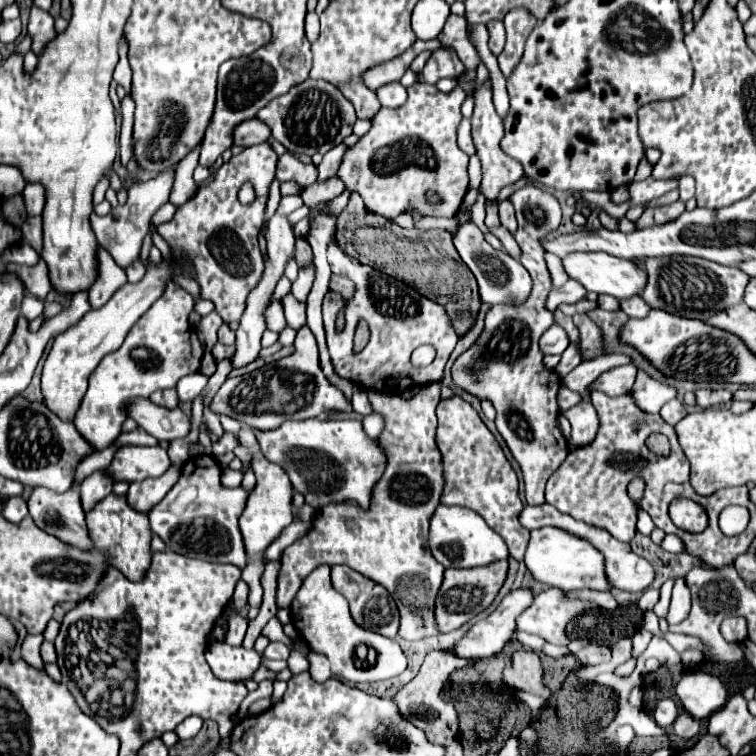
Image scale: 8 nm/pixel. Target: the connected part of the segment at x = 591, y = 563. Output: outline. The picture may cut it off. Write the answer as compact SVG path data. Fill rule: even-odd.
M542 527L532 531L524 563L538 581L548 583L552 587L560 587L568 591L570 589L594 589L594 591L614 589L610 581L606 581L602 553L598 553L598 549L594 549L594 545L590 545L588 541L582 541L572 533L564 533L564 529L558 529L558 527Z

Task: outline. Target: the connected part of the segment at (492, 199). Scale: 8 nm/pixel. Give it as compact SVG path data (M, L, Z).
M490 81L476 87L474 99L476 99L476 107L474 107L474 115L472 115L472 139L474 139L474 145L478 149L478 157L482 161L482 193L484 193L488 203L496 203L500 189L504 185L518 181L518 177L522 177L524 171L522 171L522 165L518 161L514 161L512 157L508 157L500 149L500 139L504 135L504 127L502 127L502 119L498 117L498 113L494 109L494 103L492 103Z

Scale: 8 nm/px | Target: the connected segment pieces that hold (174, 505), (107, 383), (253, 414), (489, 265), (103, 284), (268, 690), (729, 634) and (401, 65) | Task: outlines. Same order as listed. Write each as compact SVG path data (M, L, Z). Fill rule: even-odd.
M212 455L190 457L180 471L180 479L168 491L168 495L150 509L152 531L174 553L196 557L204 561L234 563L238 567L248 565L244 555L244 541L238 526L248 493L244 489L228 489L220 483L220 465Z
M168 283L164 295L158 301L154 301L154 305L130 329L130 341L124 341L120 349L106 355L100 361L100 365L94 369L94 373L90 375L90 387L82 399L82 405L76 413L76 419L74 419L76 429L82 431L82 437L86 437L86 441L90 441L90 445L94 445L94 451L106 449L122 433L122 423L128 419L126 403L130 399L136 399L136 397L148 399L154 391L176 387L180 377L196 373L200 369L204 349L200 345L197 333L188 323L188 315L192 311L192 307L194 307L192 295L176 283ZM138 349L146 349L146 355L140 355Z
M307 325L297 331L292 355L264 365L252 373L226 379L210 407L218 415L228 415L242 425L258 431L278 429L278 425L282 425L284 421L304 421L324 411L352 411L350 401L344 397L344 393L324 377L318 361L316 339Z
M466 223L456 235L454 235L454 245L462 257L462 261L470 267L470 271L474 273L476 281L478 281L478 291L480 291L480 301L488 303L488 305L496 305L496 303L508 303L508 305L520 305L522 301L526 301L526 297L530 295L532 289L532 277L530 273L520 265L520 261L512 259L506 251L496 251L492 249L482 231L478 229L476 223Z
M100 251L98 259L100 259L98 279L88 291L90 309L102 307L114 295L114 291L126 283L126 273L114 263L114 259L106 251Z
M273 679L264 680L259 683L256 690L248 693L248 695L240 705L240 709L237 712L237 719L235 720L234 725L240 722L244 717L249 715L248 707L252 704L252 702L255 702L264 697L271 696L273 692L273 683Z
M726 617L724 623L720 625L720 631L722 631L724 639L730 643L742 643L748 637L744 617Z
M418 39L408 51L404 51L402 55L398 55L396 59L392 59L392 61L388 61L388 63L382 63L382 65L378 65L378 67L374 67L374 69L370 69L366 75L364 75L364 81L366 81L366 85L370 87L370 89L378 89L378 87L382 87L382 85L388 85L388 83L392 83L392 81L400 81L400 77L404 75L404 71L410 67L410 63L422 53L422 51L436 51L438 47L442 47L440 43L438 43L438 39L434 39L434 41L422 41Z

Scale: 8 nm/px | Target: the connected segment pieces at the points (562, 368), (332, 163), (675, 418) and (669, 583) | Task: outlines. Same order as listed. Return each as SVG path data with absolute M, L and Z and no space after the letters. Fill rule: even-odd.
M570 343L568 349L566 349L566 353L562 353L562 359L560 359L560 363L558 363L558 367L554 371L560 377L566 377L568 371L572 371L580 361L582 359L580 359L580 353L578 353L578 345L576 343Z
M342 143L342 145L336 145L334 149L330 149L330 151L324 155L322 163L318 165L320 181L324 181L324 179L328 179L328 177L334 177L334 175L336 175L336 171L338 171L338 165L340 165L340 161L342 161L344 151L346 151L346 145Z
M676 399L665 404L660 410L662 418L670 425L675 426L687 415L685 407Z
M669 579L666 582L664 582L660 588L660 594L661 594L660 600L664 600L664 603L663 601L658 602L656 604L656 607L662 608L662 617L665 617L668 612L673 585L674 585L674 579Z

